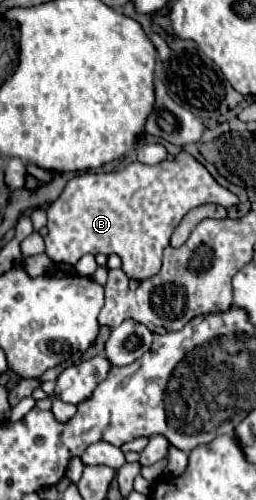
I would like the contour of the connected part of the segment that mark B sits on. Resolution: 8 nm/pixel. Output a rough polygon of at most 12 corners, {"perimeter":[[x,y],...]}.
{"perimeter":[[185,150],[79,174],[47,208],[45,254],[161,270],[187,210],[239,198]]}

